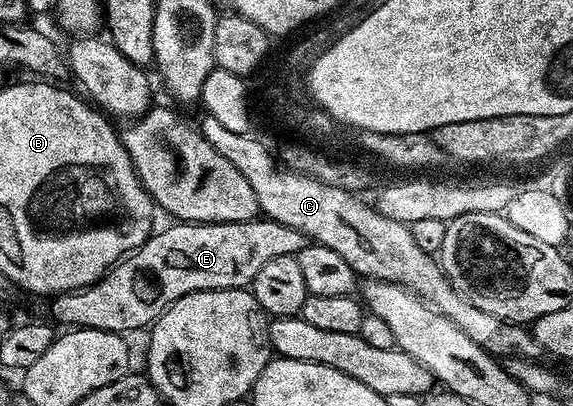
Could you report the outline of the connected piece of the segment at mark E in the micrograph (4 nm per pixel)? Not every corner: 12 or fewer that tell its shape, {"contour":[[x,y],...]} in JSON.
{"contour":[[269,219],[170,224],[96,283],[62,327],[130,335],[189,293],[253,286],[295,256]]}

